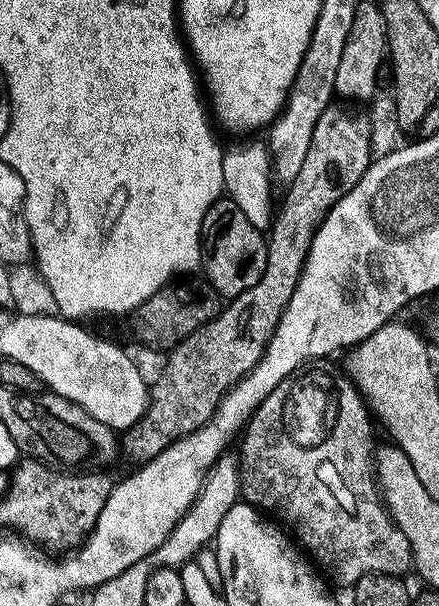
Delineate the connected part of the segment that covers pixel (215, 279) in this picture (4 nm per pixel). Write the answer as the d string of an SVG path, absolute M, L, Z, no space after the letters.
M223 199L215 203L204 219L204 270L210 280L209 288L219 298L233 299L252 291L268 267L268 241L263 230L248 223L248 215L236 207L236 203Z

